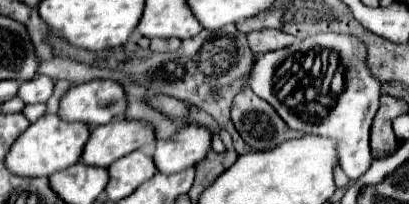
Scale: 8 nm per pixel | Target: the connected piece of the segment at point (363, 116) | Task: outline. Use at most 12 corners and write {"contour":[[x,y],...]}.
{"contour":[[353,35],[259,55],[249,87],[357,181],[383,93]]}

